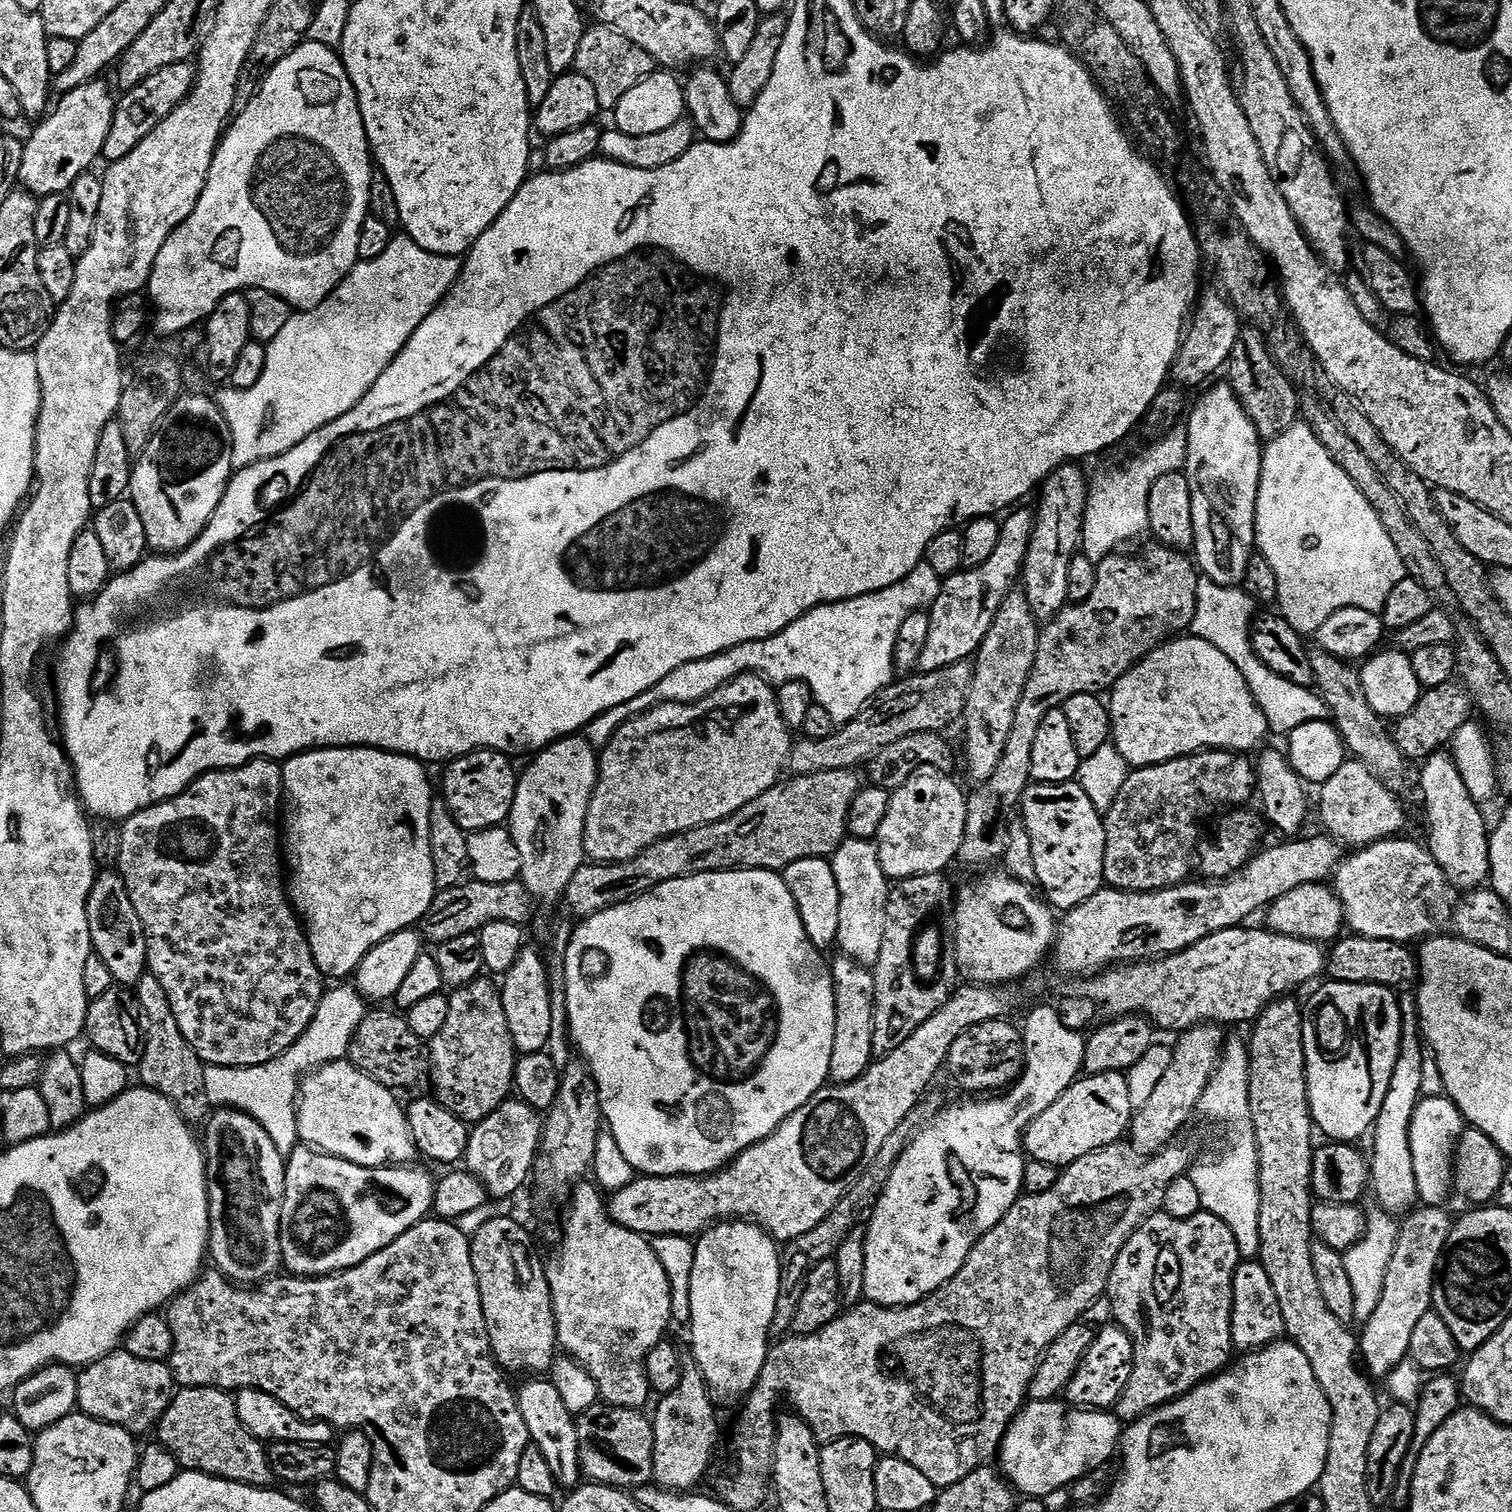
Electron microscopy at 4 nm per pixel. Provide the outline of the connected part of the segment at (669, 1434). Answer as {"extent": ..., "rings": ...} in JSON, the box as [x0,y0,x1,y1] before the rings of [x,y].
{"extent":[651,1366,720,1492],"rings":[[[695,1366],[685,1367],[682,1382],[678,1382],[678,1390],[674,1390],[670,1394],[660,1396],[658,1402],[660,1405],[656,1408],[656,1416],[651,1417],[652,1429],[654,1430],[654,1470],[652,1471],[652,1479],[661,1488],[670,1488],[673,1492],[686,1492],[695,1489],[696,1483],[703,1478],[708,1472],[708,1467],[712,1464],[712,1455],[716,1452],[716,1435],[719,1434],[720,1428],[716,1425],[717,1405],[712,1403],[712,1393],[708,1391],[708,1383],[704,1381],[704,1375],[700,1373],[699,1368]]]}

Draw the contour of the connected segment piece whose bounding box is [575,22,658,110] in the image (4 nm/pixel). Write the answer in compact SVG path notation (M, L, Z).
M599 22L585 27L582 34L582 42L578 46L578 58L576 59L575 71L582 74L594 85L594 94L598 94L598 106L601 110L614 110L629 90L634 90L638 82L642 82L648 76L658 71L658 65L642 46L634 46L630 38L626 38L618 30L608 28Z

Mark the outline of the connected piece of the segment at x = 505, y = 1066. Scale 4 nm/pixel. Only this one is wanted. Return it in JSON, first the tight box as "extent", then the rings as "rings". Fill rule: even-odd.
{"extent":[426,978,518,1126],"rings":[[[481,978],[466,986],[455,989],[448,996],[450,1014],[446,1014],[446,1022],[438,1034],[427,1045],[426,1052],[430,1057],[430,1081],[436,1087],[435,1099],[449,1108],[458,1118],[475,1126],[484,1120],[498,1106],[513,1095],[516,1082],[516,1061],[518,1053],[514,1046],[514,1038],[510,1038],[510,1025],[506,1022],[506,1010],[502,1007],[502,994],[497,981]]]}

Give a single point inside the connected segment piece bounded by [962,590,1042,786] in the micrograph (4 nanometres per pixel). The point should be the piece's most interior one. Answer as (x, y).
(1001, 668)

